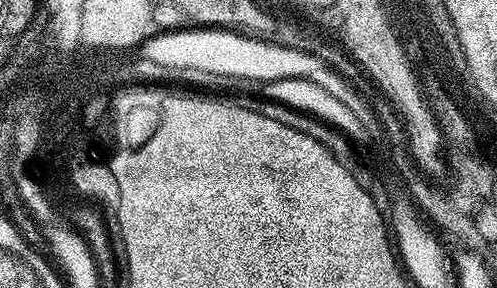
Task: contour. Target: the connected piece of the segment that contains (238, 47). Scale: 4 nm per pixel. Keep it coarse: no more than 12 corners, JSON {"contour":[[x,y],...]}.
{"contour":[[221,27],[161,31],[143,57],[256,83],[315,83],[313,53]]}

